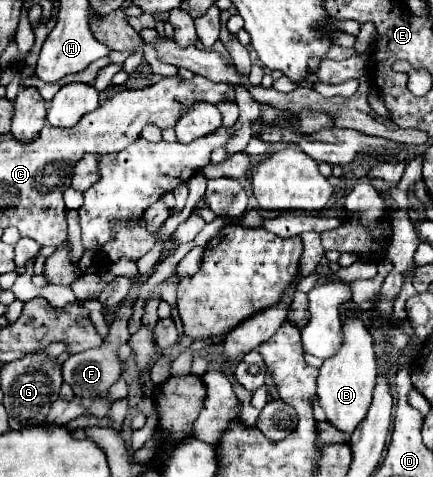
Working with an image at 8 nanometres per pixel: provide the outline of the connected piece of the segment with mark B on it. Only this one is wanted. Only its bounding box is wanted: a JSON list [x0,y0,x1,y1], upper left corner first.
[317,319,377,433]

